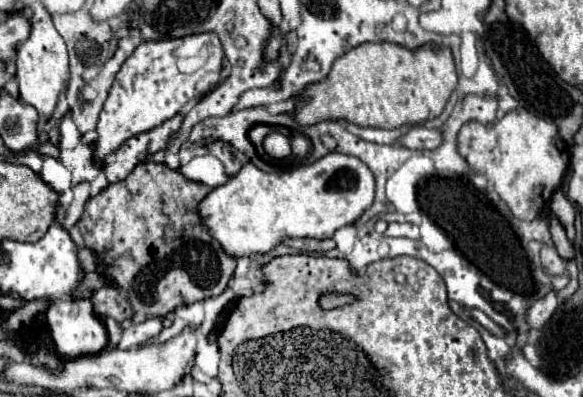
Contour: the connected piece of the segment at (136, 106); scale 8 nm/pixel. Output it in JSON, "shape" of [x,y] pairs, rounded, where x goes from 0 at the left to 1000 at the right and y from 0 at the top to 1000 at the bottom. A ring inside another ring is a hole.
{"shape":[[[365,81],[304,96],[304,101],[276,101],[235,116],[235,126],[214,151],[208,176],[197,191],[187,247],[173,277],[166,307],[166,353],[160,373],[160,403],[166,413],[180,408],[197,373],[204,373],[225,343],[262,327],[283,302],[297,297],[324,252],[355,237],[379,196],[383,176],[383,121],[376,91]],[[307,146],[341,146],[341,171],[331,186],[314,186],[304,171]]]}

